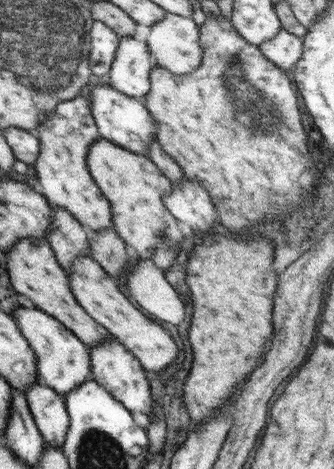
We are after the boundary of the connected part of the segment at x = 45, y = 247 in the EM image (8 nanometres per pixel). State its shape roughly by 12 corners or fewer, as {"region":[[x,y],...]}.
{"region":[[47,239],[7,250],[14,290],[88,347],[114,339],[78,304]]}

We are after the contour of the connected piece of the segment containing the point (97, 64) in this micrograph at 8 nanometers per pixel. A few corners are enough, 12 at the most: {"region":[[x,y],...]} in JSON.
{"region":[[103,22],[90,30],[89,67],[94,77],[111,69],[119,34]]}

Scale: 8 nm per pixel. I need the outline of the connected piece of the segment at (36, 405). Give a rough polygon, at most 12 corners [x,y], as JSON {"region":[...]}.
{"region":[[41,382],[25,396],[46,444],[62,449],[64,397]]}

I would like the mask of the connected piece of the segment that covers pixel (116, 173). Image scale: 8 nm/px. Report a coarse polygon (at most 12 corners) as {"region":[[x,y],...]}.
{"region":[[104,137],[86,164],[113,228],[166,270],[184,235],[148,156]]}

